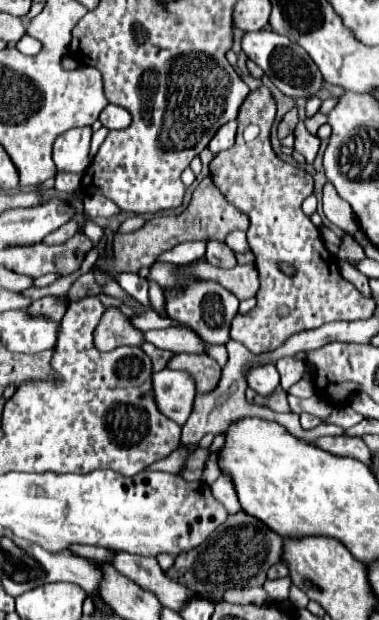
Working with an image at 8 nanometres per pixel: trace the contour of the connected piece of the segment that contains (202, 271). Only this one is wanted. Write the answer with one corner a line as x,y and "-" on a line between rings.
197,260
197,264
191,268
193,274
199,278
209,278
215,282
221,282
227,290
231,290
239,300
253,298
259,290
259,270
255,264
245,264
245,266
235,266
231,270
215,268
205,260

